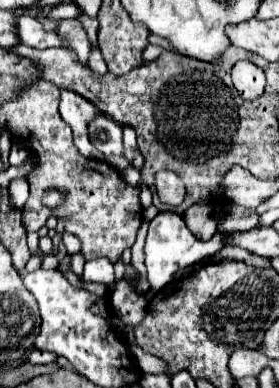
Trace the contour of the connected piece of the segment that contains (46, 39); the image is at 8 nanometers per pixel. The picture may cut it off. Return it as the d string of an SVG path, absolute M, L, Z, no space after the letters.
M31 16L19 18L19 38L25 46L39 48L39 50L65 46L65 42L57 34L57 30L45 30L43 24L37 18L31 18Z

